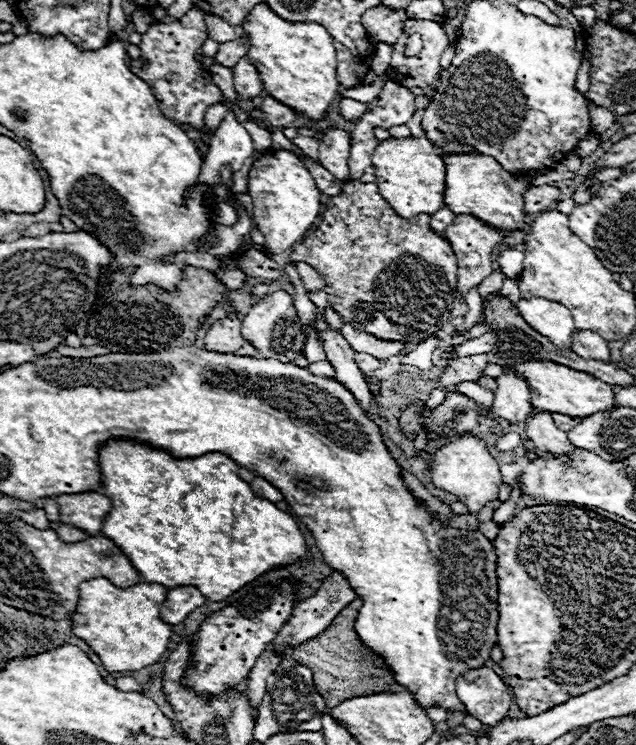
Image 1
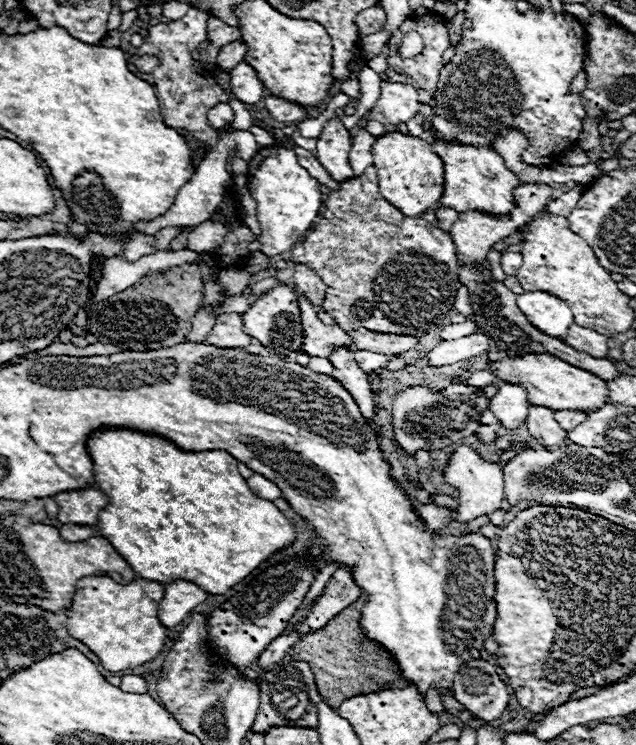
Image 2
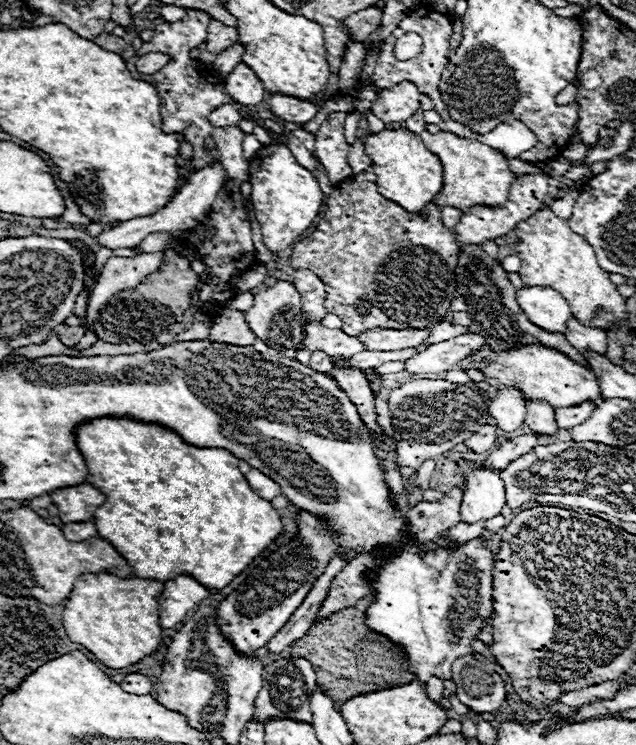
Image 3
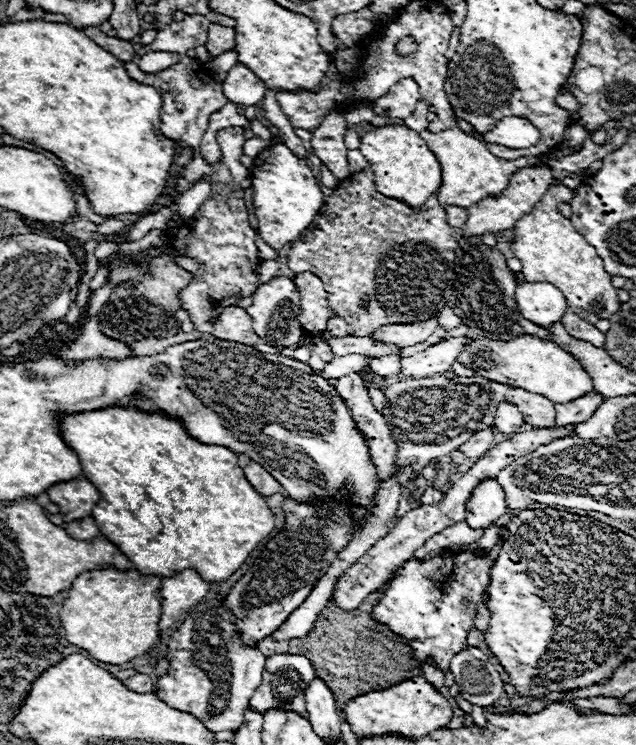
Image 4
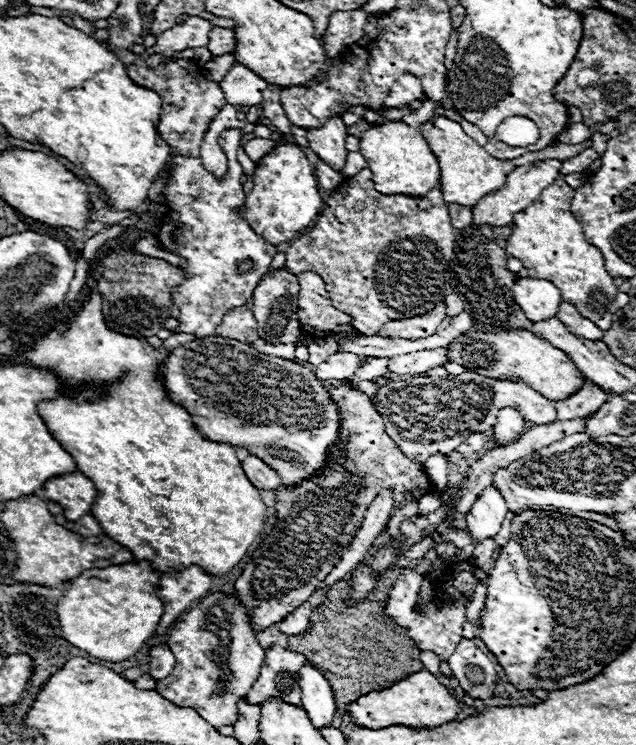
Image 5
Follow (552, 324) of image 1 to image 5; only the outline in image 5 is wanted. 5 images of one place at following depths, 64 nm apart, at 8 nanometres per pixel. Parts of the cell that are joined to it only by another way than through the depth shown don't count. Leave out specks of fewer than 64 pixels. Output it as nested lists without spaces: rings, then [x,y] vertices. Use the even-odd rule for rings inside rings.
[[[516,278],[512,294],[526,318],[534,322],[554,316],[558,312],[558,304],[562,302],[560,290],[552,282],[538,278]]]

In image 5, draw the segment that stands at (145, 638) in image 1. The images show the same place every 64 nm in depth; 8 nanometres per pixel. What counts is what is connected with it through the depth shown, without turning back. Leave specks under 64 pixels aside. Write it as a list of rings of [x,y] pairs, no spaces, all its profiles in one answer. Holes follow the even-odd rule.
[[[126,562],[124,566],[108,566],[108,568],[90,568],[84,570],[78,578],[70,582],[64,596],[58,600],[56,614],[60,620],[62,636],[76,648],[86,650],[90,656],[110,662],[120,662],[136,654],[156,632],[156,626],[162,616],[162,600],[156,596],[160,574],[152,570],[150,562]]]

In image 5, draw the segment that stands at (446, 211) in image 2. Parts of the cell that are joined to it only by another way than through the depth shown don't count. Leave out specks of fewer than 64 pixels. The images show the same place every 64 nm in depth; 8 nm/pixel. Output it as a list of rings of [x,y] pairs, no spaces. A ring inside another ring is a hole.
[[[450,204],[450,220],[452,220],[452,226],[456,230],[460,228],[466,228],[470,222],[472,222],[472,210],[470,208],[464,208],[460,204]]]

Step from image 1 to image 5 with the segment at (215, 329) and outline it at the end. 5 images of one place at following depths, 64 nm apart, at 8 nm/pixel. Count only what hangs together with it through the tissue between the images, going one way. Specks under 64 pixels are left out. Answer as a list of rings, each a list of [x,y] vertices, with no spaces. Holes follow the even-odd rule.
[[[246,306],[232,308],[232,310],[222,318],[220,326],[216,328],[216,336],[232,338],[232,340],[248,342],[248,344],[252,344],[254,340],[258,340],[256,318],[254,318],[254,314],[250,312],[250,308],[246,308]]]

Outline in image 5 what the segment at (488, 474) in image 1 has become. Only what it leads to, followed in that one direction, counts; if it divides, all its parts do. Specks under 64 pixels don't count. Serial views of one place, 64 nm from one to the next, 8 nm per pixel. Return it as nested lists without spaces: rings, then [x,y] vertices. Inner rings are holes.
[[[488,486],[482,492],[482,496],[474,502],[474,506],[470,508],[468,518],[466,518],[468,530],[474,538],[474,542],[494,538],[500,532],[506,516],[508,516],[508,508],[506,508],[502,494],[496,488]]]

